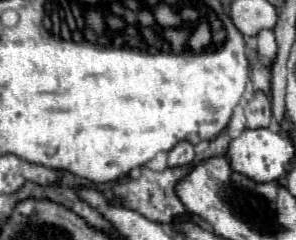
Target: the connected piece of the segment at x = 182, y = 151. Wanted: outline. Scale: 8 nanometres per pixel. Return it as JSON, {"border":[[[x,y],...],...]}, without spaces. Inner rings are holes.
{"border":[[[181,140],[171,152],[169,152],[169,166],[187,166],[195,158],[193,144],[187,140]]]}

